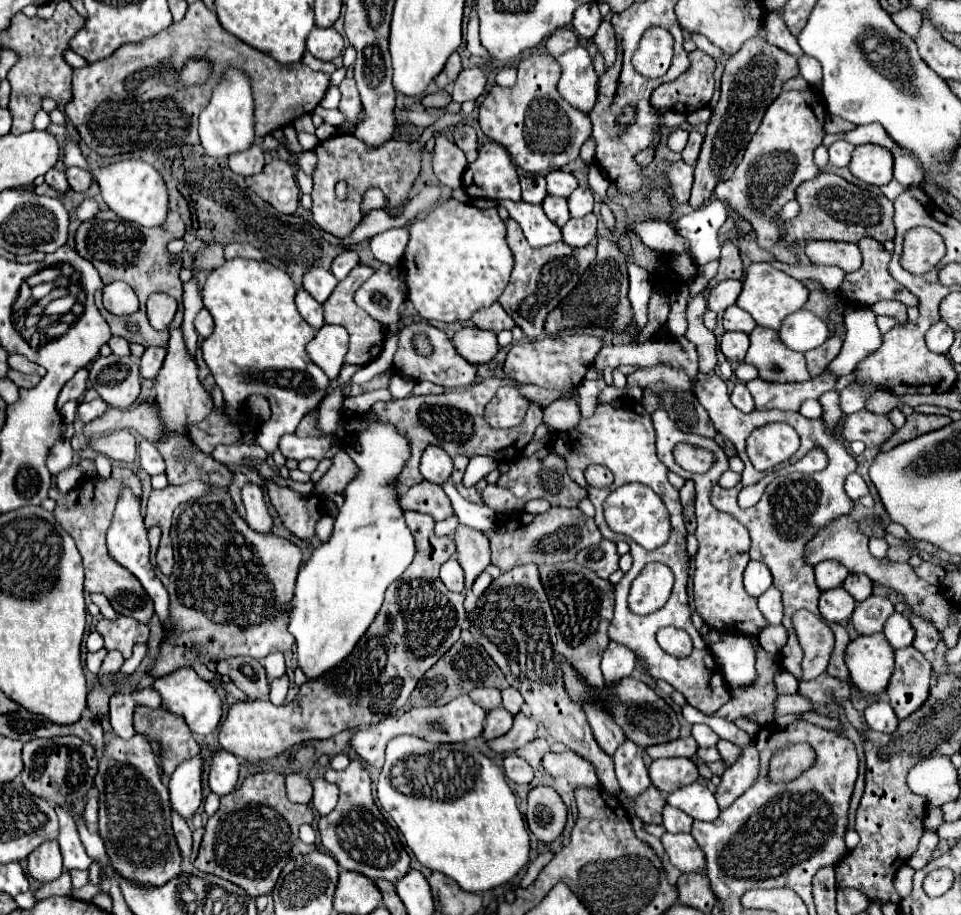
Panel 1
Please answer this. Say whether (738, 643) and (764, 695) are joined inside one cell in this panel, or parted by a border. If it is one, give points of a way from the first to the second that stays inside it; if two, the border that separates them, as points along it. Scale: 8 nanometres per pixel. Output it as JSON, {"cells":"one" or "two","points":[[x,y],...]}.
{"cells":"two","points":[[728,686],[745,687],[745,685],[751,684],[755,679],[757,679],[755,665],[757,658],[757,649],[760,648]]}

